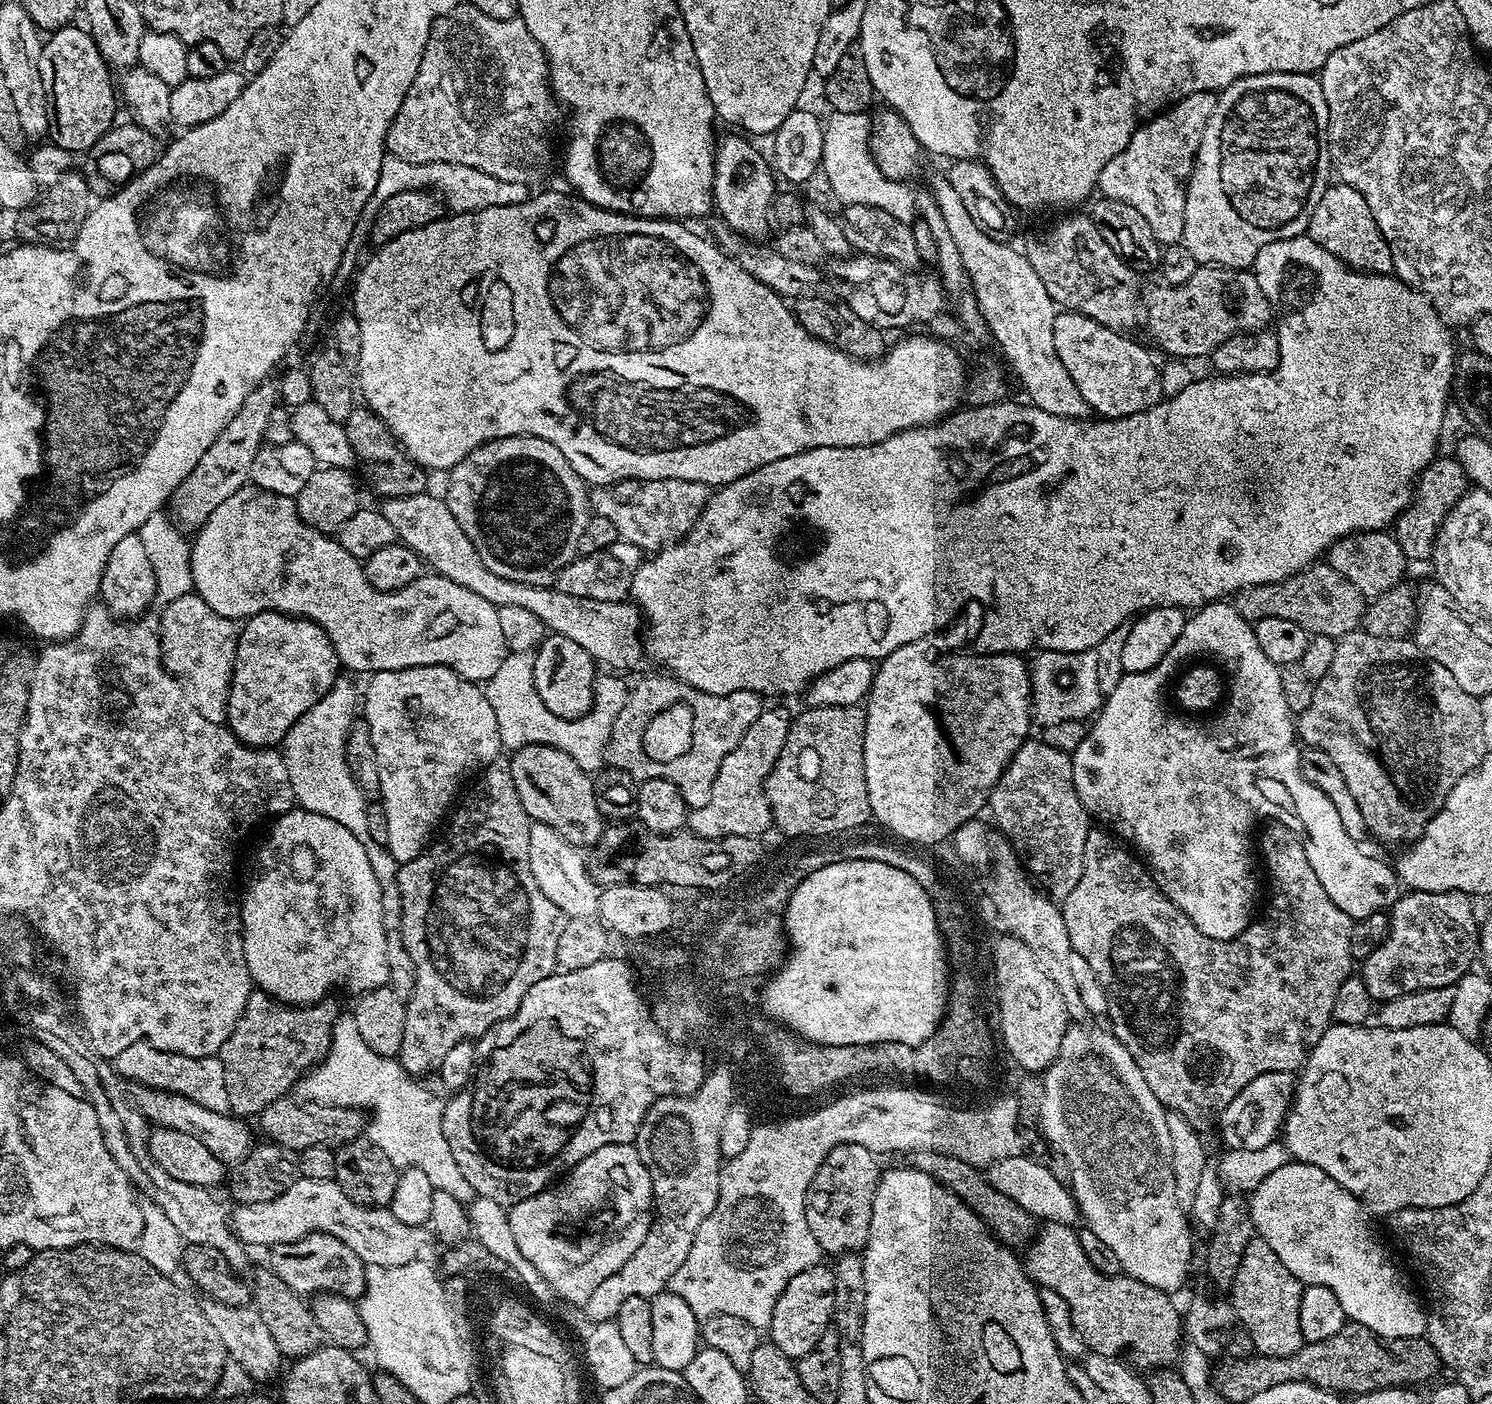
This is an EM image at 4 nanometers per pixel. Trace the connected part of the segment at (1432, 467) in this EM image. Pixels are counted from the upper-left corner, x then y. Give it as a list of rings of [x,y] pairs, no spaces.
[[[1451,455],[1443,456],[1432,460],[1420,471],[1420,478],[1414,485],[1412,501],[1394,521],[1394,535],[1398,546],[1402,546],[1405,561],[1427,561],[1431,557],[1440,525],[1452,513],[1452,507],[1460,501],[1461,496],[1469,491],[1470,481],[1464,468]]]

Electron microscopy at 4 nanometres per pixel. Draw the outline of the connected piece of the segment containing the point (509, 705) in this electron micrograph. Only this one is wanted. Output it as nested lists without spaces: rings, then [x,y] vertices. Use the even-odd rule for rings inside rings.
[[[512,652],[505,656],[502,666],[498,666],[498,674],[491,676],[483,685],[486,698],[494,710],[494,718],[498,718],[498,734],[500,735],[501,745],[505,749],[509,748],[509,750],[525,748],[531,744],[554,746],[558,750],[570,754],[570,758],[574,758],[574,762],[578,762],[578,766],[582,771],[589,774],[601,771],[602,765],[606,760],[608,739],[612,733],[612,727],[622,710],[622,706],[626,706],[626,702],[628,701],[630,688],[629,685],[624,685],[624,680],[620,677],[623,675],[597,675],[592,687],[592,709],[585,716],[579,716],[577,720],[564,720],[561,716],[555,716],[550,710],[546,710],[542,698],[534,686],[534,664],[535,655],[532,652]]]

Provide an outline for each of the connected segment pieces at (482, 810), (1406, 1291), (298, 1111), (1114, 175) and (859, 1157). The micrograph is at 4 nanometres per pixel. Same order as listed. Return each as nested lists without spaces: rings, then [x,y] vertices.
[[[503,762],[490,764],[484,774],[477,775],[475,780],[476,785],[469,790],[460,809],[451,813],[452,825],[449,826],[448,833],[440,841],[437,839],[429,843],[410,862],[399,865],[396,872],[395,886],[400,890],[402,900],[402,942],[416,967],[416,985],[412,996],[406,1001],[406,1030],[402,1036],[398,1059],[400,1065],[415,1078],[424,1078],[431,1068],[432,1071],[439,1069],[442,1058],[446,1058],[446,1054],[450,1054],[450,1050],[454,1050],[454,1046],[458,1046],[463,1040],[475,1041],[498,1022],[508,1020],[518,1010],[522,998],[526,998],[526,990],[530,990],[534,982],[542,982],[542,978],[551,976],[558,968],[558,934],[562,934],[566,917],[562,910],[558,910],[558,906],[554,906],[554,902],[550,902],[550,898],[546,898],[546,894],[542,894],[542,890],[538,890],[538,882],[534,882],[534,874],[530,871],[530,830],[533,821],[528,819],[526,810],[522,810],[522,798],[518,798],[518,790],[514,788],[511,767]]]
[[[1289,1162],[1278,1166],[1278,1170],[1274,1170],[1274,1174],[1262,1178],[1262,1182],[1250,1192],[1250,1199],[1247,1201],[1248,1212],[1252,1215],[1252,1221],[1256,1227],[1256,1236],[1265,1242],[1274,1250],[1274,1254],[1278,1254],[1278,1258],[1282,1258],[1282,1264],[1286,1266],[1294,1278],[1298,1278],[1301,1285],[1307,1286],[1317,1284],[1318,1286],[1326,1286],[1330,1290],[1334,1290],[1334,1294],[1338,1298],[1338,1302],[1342,1302],[1342,1310],[1347,1314],[1349,1321],[1353,1324],[1361,1324],[1366,1326],[1366,1330],[1374,1330],[1376,1336],[1381,1336],[1385,1342],[1401,1340],[1402,1338],[1414,1338],[1415,1336],[1424,1336],[1428,1330],[1428,1313],[1425,1305],[1416,1297],[1416,1292],[1410,1285],[1404,1281],[1404,1276],[1400,1273],[1400,1268],[1394,1261],[1388,1257],[1388,1252],[1384,1249],[1382,1241],[1376,1237],[1376,1232],[1372,1229],[1372,1224],[1368,1221],[1370,1217],[1369,1209],[1361,1204],[1358,1197],[1350,1194],[1350,1190],[1346,1190],[1334,1182],[1334,1178],[1330,1178],[1330,1174],[1326,1174],[1326,1170],[1318,1170],[1318,1166],[1310,1166],[1299,1162]]]
[[[289,1094],[270,1102],[260,1111],[258,1123],[265,1132],[267,1139],[273,1144],[286,1146],[290,1151],[299,1153],[306,1150],[306,1146],[326,1146],[338,1149],[346,1142],[359,1140],[365,1135],[365,1113],[358,1108],[343,1108],[333,1104],[319,1104],[313,1100],[297,1098]]]
[[[1195,92],[1163,109],[1151,120],[1141,123],[1130,142],[1126,142],[1126,150],[1110,158],[1102,169],[1099,195],[1134,206],[1134,210],[1146,218],[1161,246],[1179,244],[1184,239],[1188,179],[1196,164],[1202,134],[1206,134],[1206,122],[1210,122],[1210,114],[1214,114],[1216,98],[1215,92]]]
[[[838,1145],[818,1166],[810,1186],[806,1190],[804,1209],[810,1234],[818,1242],[821,1253],[835,1258],[845,1252],[859,1253],[870,1234],[870,1214],[874,1206],[874,1194],[882,1175],[878,1156],[860,1145]]]

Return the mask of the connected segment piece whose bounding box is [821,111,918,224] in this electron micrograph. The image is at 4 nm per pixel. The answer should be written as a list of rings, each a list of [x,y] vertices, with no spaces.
[[[829,111],[824,120],[823,132],[823,162],[821,164],[822,176],[828,179],[828,184],[832,187],[832,192],[841,200],[841,205],[861,204],[862,206],[872,206],[878,210],[886,210],[886,214],[894,214],[898,222],[912,224],[917,219],[916,211],[917,193],[908,189],[909,185],[903,180],[891,180],[882,174],[874,162],[871,149],[871,135],[874,126],[871,117],[865,112],[858,114],[843,113],[841,111]]]

